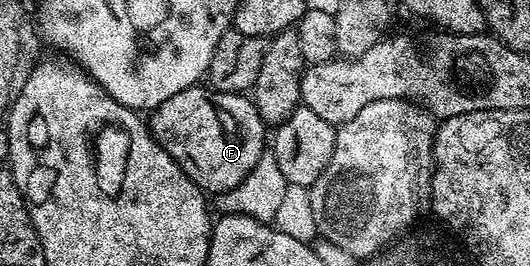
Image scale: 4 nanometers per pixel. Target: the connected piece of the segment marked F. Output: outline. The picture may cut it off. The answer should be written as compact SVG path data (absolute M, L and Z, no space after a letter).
M204 85L187 87L182 89L182 93L174 93L170 101L162 101L162 105L158 105L151 112L150 130L152 136L164 146L164 151L170 153L170 157L174 157L174 161L182 169L182 173L186 173L186 177L195 181L201 191L205 193L213 191L213 196L219 197L225 191L238 186L266 154L266 135L264 139L266 124L255 102L249 96L247 99L247 94L205 87Z

